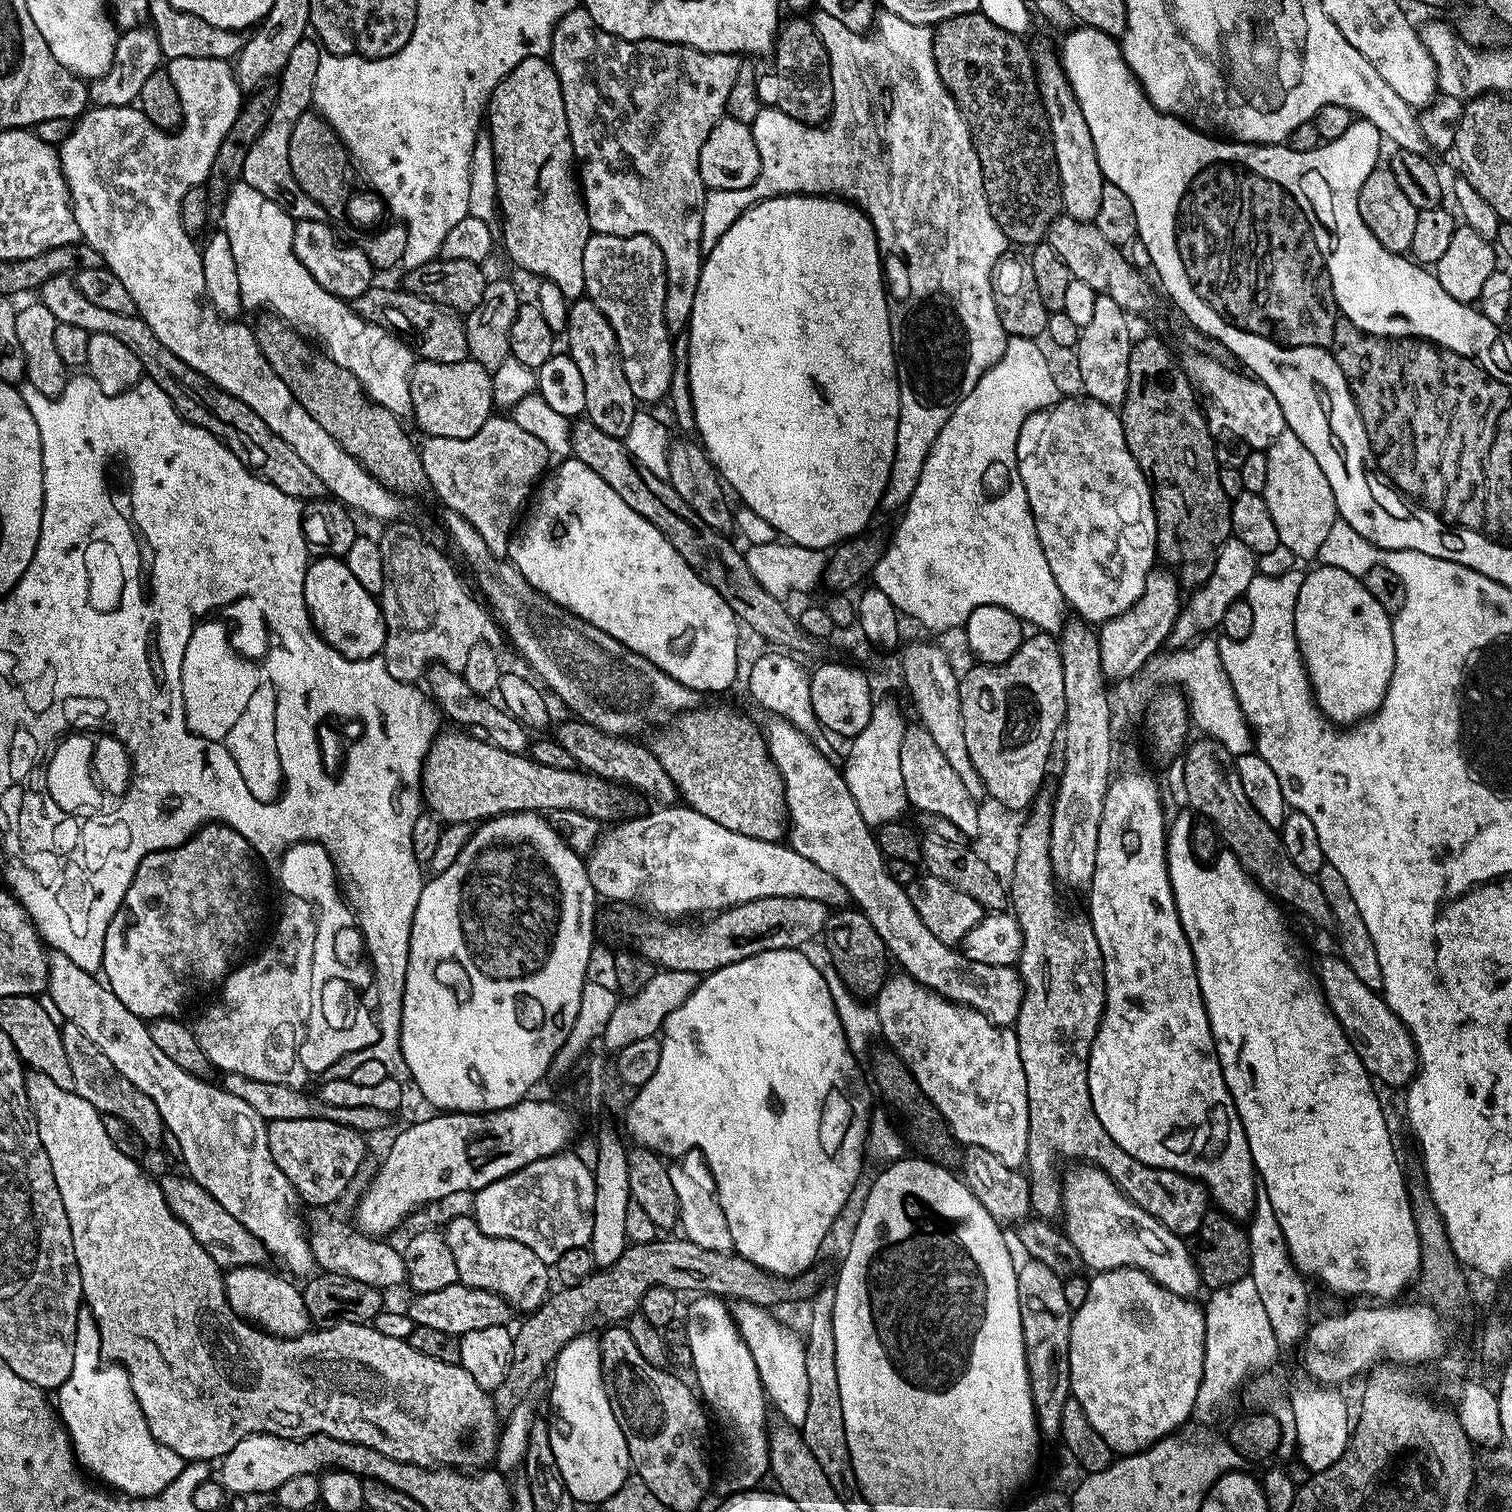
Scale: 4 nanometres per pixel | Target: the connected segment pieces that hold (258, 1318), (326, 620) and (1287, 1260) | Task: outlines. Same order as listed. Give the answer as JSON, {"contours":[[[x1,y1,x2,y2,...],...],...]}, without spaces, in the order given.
{"contours":[[[249,1266,247,1268,229,1268,223,1273,224,1293,228,1305,241,1320,270,1333,272,1336,285,1336,287,1340,309,1331,310,1321,304,1305,304,1294,299,1287,291,1284,293,1281,287,1275,275,1276,267,1272,264,1266]],[[321,555,320,560,316,560,307,565,304,569,304,597,306,598,306,606,308,607,308,613,312,619,312,624,316,628,316,633,320,635,320,639,325,640,334,650,338,650,338,654,342,654,348,660,371,660,379,657,384,651,384,639,386,638,386,630,384,629,384,616,380,613,379,599,373,593,366,590,366,586,362,586,362,582,358,582,358,578,354,578,354,574,350,574,347,564,343,559,335,556]],[[1263,1186,1257,1187,1254,1210,1246,1224,1248,1233,1248,1267,1250,1279,1258,1286,1258,1298,1270,1317,1270,1327,1281,1349,1292,1348,1301,1343,1304,1333,1310,1327,1308,1320,1308,1284,1309,1281,1292,1264,1282,1226,1274,1218,1274,1206,1270,1206,1270,1194]]]}

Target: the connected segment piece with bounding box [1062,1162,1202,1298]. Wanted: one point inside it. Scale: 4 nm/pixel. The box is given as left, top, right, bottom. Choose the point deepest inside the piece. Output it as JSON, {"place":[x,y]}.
{"place":[1109,1230]}

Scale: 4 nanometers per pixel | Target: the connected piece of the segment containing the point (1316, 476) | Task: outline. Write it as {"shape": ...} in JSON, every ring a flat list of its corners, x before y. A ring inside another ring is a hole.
{"shape":[[1285,431,1274,438,1272,444,1266,449,1265,458,1265,488,1263,490,1264,501,1269,510,1269,516,1274,520,1274,526,1280,539,1279,545,1292,551,1297,558,1303,556,1315,557,1320,551,1322,542,1328,540,1330,526,1338,523,1338,513,1334,494,1330,490,1330,482,1326,482,1326,474,1322,474,1322,466,1314,462,1314,454,1302,446,1302,442,1293,432]]}

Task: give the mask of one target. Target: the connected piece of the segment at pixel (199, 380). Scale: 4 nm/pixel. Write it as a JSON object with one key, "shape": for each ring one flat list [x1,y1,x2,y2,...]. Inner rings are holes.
{"shape":[[68,274,47,280,38,289,38,295,39,303,47,306,57,322,82,326,82,330,90,334,110,334,118,338,122,346,130,346,130,350,134,350,138,362,144,367,144,376,168,395,176,413,194,426,214,434,214,438,222,441,234,454,234,458,238,458,238,462,242,462,242,466,246,466,253,476,262,477,270,482,270,486,278,486,282,494,293,496,295,500,307,502,321,499,325,486,318,474,314,474,314,470,310,470,310,466,306,466,306,462,302,462,302,458,298,458,298,454,294,454,294,450,290,450,290,446,286,446,282,438,275,436,270,426,266,426,266,422,262,422,262,418,258,418,258,414,254,414,254,410,250,410,246,402,238,402,238,398,214,386,202,374,198,374,198,370,190,370,190,366,186,366,182,358,170,354,170,350,166,350,166,346,162,346,162,342,154,338,154,330,150,330,150,326,146,326,146,322,139,316,114,313,94,306,94,302,83,297,75,279]]}

